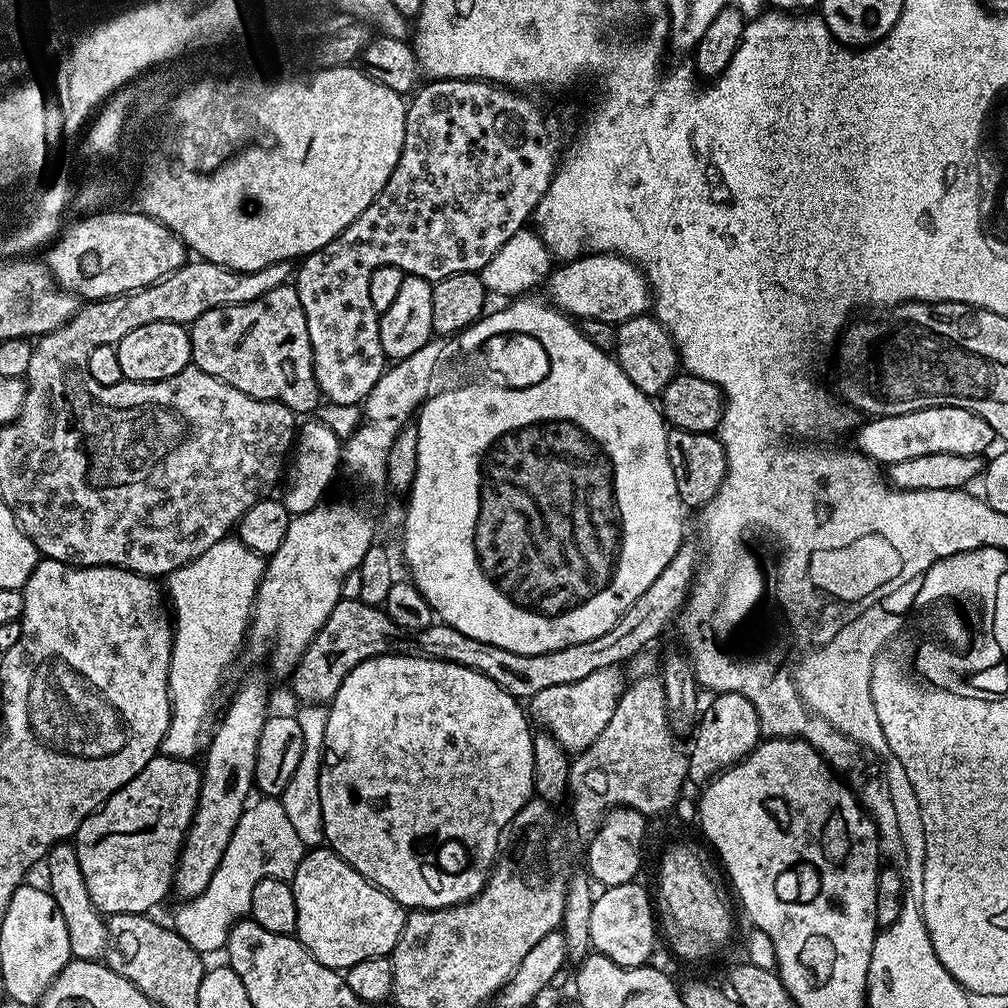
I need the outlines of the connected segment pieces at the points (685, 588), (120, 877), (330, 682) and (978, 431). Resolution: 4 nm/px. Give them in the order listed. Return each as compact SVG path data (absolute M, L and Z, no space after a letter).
M681 544L670 558L670 564L646 589L646 594L640 595L634 606L626 609L606 634L598 634L598 638L590 638L590 642L574 642L574 646L562 646L562 650L550 650L546 654L514 654L502 650L502 646L490 646L490 642L466 638L466 634L454 630L449 624L433 622L430 627L415 633L415 651L421 656L478 670L478 674L486 674L490 682L498 682L502 690L517 698L531 698L550 686L579 682L603 667L624 666L631 656L638 655L647 644L654 643L671 620L673 623L679 617L698 571L698 556L696 560L696 552L690 544Z
M157 754L137 776L126 782L126 786L118 789L101 808L90 813L82 822L74 837L78 866L82 866L86 890L90 890L90 898L101 913L148 914L155 904L163 902L167 892L173 891L176 860L184 845L184 835L192 825L200 793L202 772L194 765L192 760Z
M340 599L330 610L330 618L314 634L314 638L306 646L302 658L296 663L292 671L290 683L292 692L300 699L301 705L324 704L338 694L338 686L362 662L366 662L375 656L390 656L403 653L412 644L413 637L398 627L388 617L383 607L375 604L363 604L361 600Z
M934 404L922 410L914 410L910 414L877 416L864 423L868 424L861 426L855 447L860 454L880 466L903 462L906 458L919 458L922 454L984 456L987 448L998 440L986 418L949 404Z

